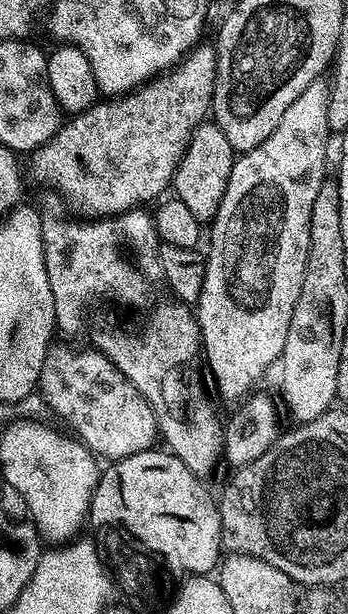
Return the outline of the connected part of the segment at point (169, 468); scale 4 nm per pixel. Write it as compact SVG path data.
M166 450L155 451L126 456L108 463L102 469L99 484L91 495L89 520L123 520L123 524L135 528L135 532L139 532L139 536L143 536L143 540L147 540L147 544L151 544L156 552L168 555L168 560L172 560L175 567L182 569L188 577L214 573L221 560L219 551L224 551L225 548L216 497L207 493L207 488L203 485L206 483L195 476L193 470L189 470L189 466L181 462L181 458Z

